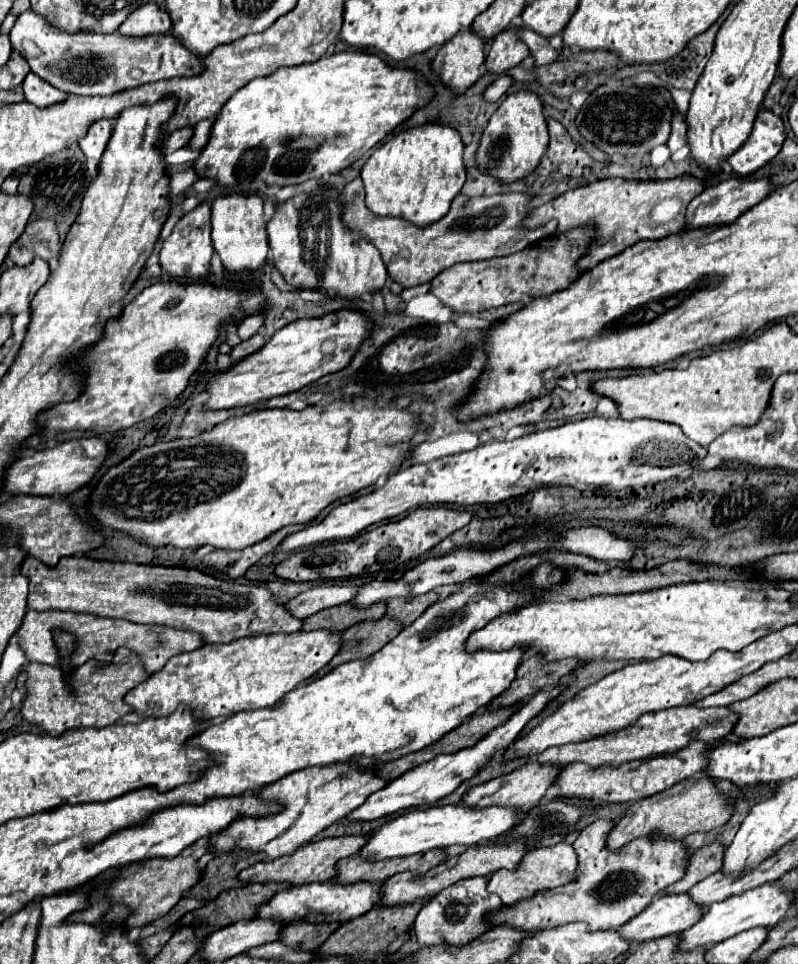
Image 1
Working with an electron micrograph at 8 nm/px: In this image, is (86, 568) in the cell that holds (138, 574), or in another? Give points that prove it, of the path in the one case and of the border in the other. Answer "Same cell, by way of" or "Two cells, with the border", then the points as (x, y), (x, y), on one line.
Same cell, by way of (112, 573)

